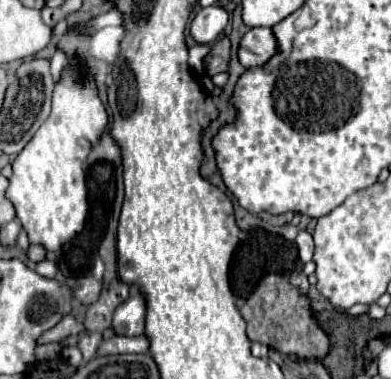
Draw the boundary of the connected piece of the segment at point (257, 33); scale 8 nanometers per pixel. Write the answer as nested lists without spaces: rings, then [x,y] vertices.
[[[254,27],[250,29],[238,47],[238,61],[250,69],[264,65],[274,53],[278,53],[276,37],[270,27]]]

